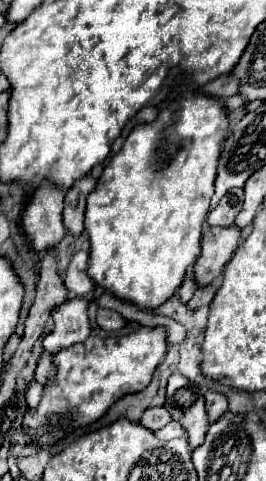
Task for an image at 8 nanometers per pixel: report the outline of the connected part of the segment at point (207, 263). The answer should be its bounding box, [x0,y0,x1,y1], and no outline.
[193,224,241,284]

